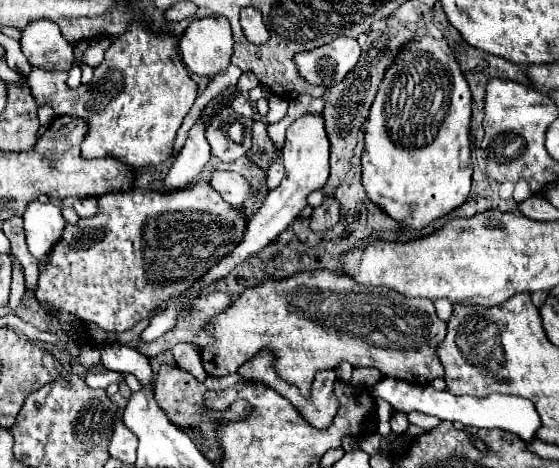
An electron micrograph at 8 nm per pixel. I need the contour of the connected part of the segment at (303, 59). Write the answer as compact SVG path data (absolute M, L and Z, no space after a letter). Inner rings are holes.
M338 37L324 47L316 47L310 51L300 51L292 57L296 71L302 79L312 85L332 87L340 83L348 71L360 59L360 45L356 39Z

